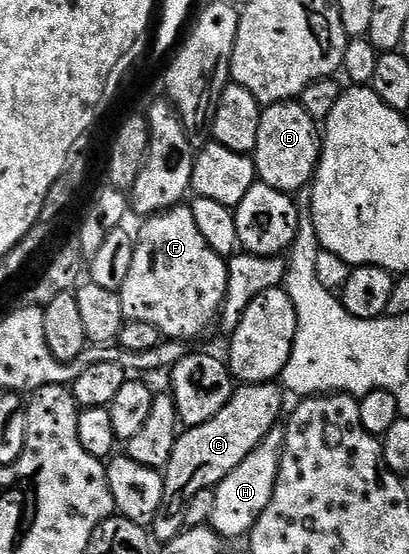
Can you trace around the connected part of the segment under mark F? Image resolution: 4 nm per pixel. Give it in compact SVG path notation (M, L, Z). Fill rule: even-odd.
M177 206L161 212L159 216L150 216L143 221L136 245L134 262L130 265L130 275L120 287L120 301L125 321L150 322L158 326L161 337L169 340L189 342L200 336L211 324L215 325L218 313L224 303L228 289L228 265L225 257L218 255L202 238L198 225L194 222L191 207Z

